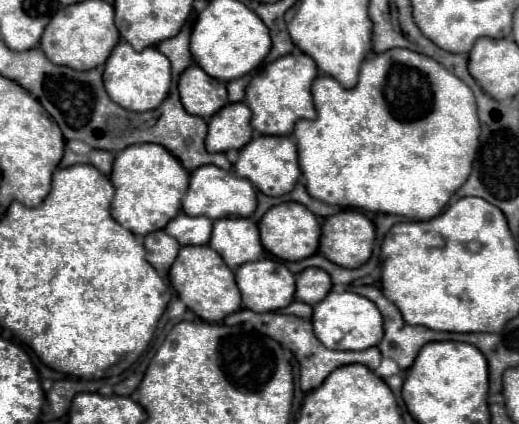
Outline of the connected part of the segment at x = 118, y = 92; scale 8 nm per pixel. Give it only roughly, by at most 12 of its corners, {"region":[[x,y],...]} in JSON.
{"region":[[127,41],[111,51],[103,83],[129,111],[151,111],[171,87],[169,59]]}

